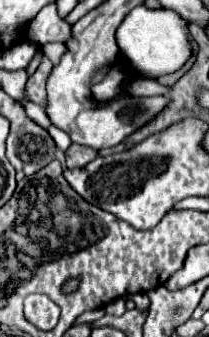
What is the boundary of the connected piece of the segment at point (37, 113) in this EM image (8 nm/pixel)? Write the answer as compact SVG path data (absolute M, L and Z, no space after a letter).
M31 100L29 101L31 103L30 104L31 106L25 106L25 111L27 116L29 116L29 118L37 122L40 126L42 126L45 129L51 126L52 123L49 117L47 116L44 108L31 102Z

